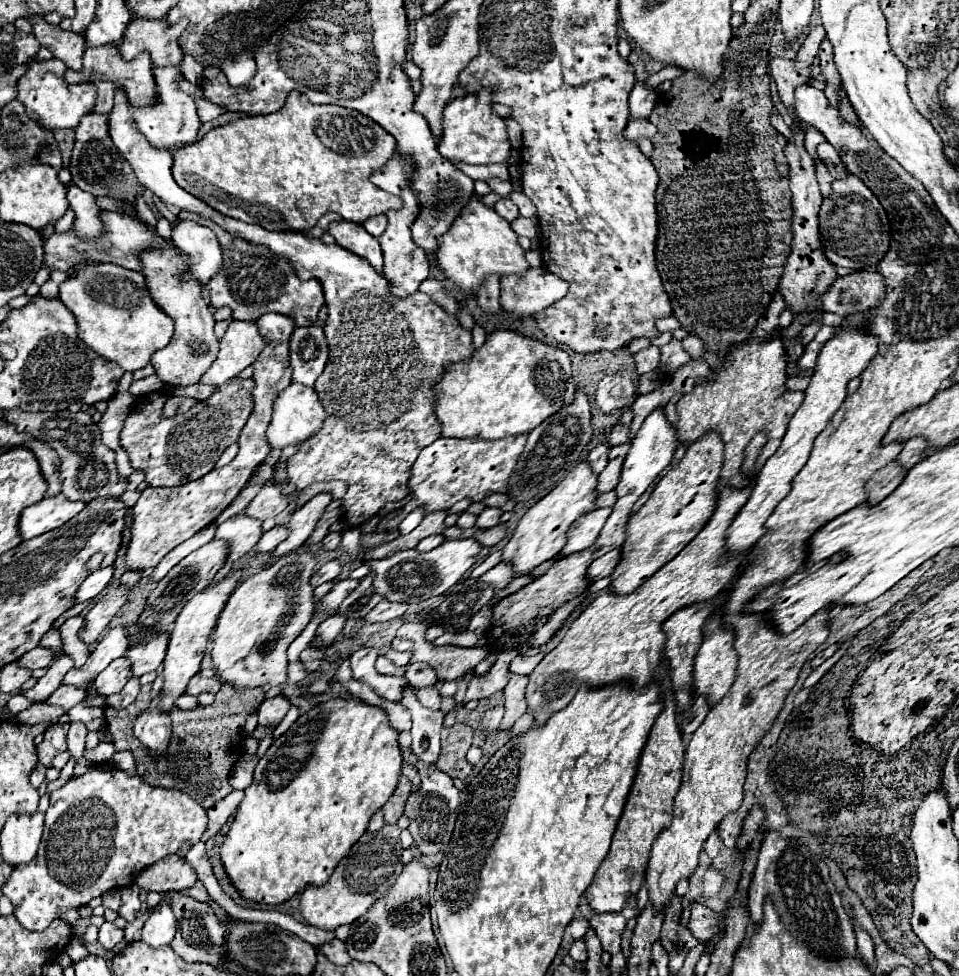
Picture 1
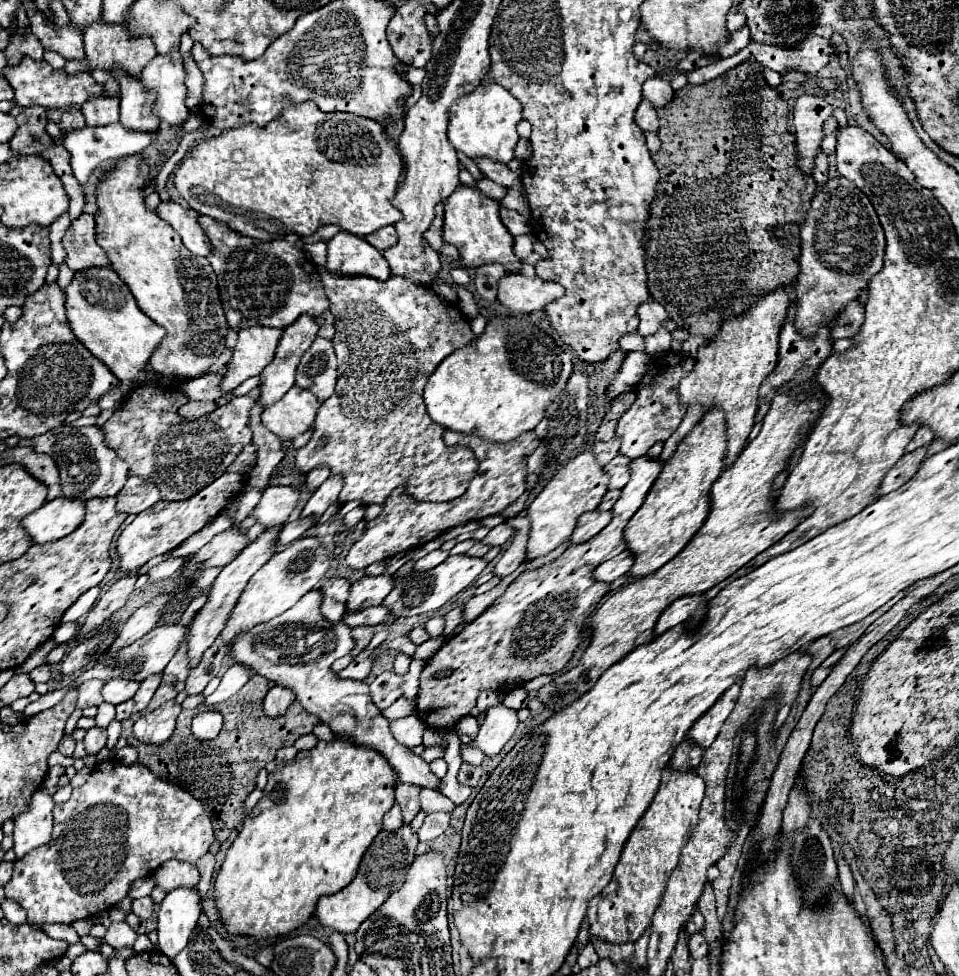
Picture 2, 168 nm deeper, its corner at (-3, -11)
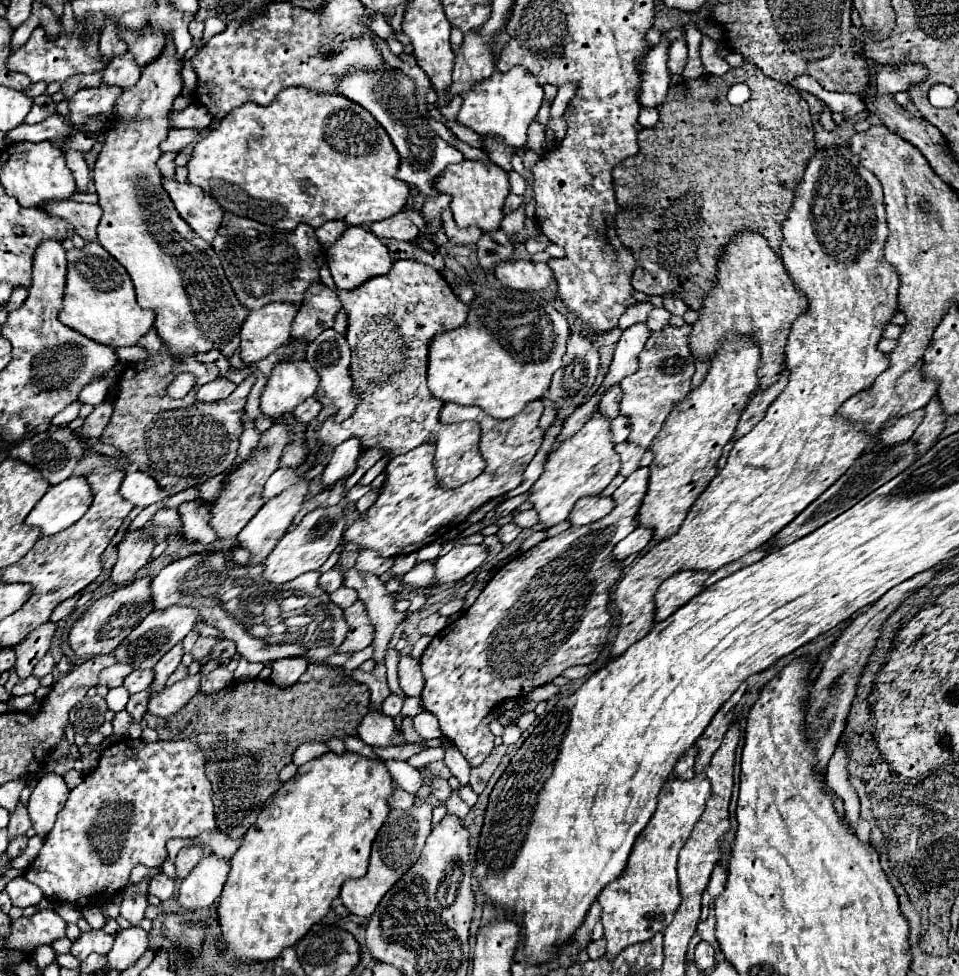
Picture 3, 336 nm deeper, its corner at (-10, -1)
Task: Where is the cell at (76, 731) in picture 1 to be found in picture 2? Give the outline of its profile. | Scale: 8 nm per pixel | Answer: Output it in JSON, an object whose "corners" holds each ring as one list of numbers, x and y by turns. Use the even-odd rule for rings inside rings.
{"corners":[[89,728,85,738,83,738,83,744,85,744,85,750,87,750,87,756,95,756,107,742,107,732,105,730,99,730,99,728]]}

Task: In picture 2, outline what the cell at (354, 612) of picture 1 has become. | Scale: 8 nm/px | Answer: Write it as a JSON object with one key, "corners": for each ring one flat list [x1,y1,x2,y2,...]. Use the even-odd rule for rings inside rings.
{"corners":[[363,576,351,586,349,610,357,612,363,608,379,606,391,588,393,588,393,582,389,576]]}

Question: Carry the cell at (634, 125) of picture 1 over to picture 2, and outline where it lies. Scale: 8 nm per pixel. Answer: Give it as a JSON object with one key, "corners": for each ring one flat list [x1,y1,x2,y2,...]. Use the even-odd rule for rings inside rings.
{"corners":[[641,100,637,112,635,112,635,124,643,130,643,132,657,132,659,130,659,120,657,120,657,112,651,108,651,104,647,100]]}

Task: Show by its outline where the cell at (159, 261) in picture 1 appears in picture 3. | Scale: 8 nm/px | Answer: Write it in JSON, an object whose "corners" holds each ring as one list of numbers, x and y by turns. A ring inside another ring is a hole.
{"corners":[[168,36,166,46,164,46,164,50,160,52,160,56,158,56,156,60,152,60,148,66,142,68,140,80,138,80,130,90,124,90,124,92,118,96,118,100,116,100,116,104,114,104,114,110,112,110,112,114,110,114,110,128,108,128,106,134,104,134,104,146,102,146,100,154,98,154,96,166,94,166,94,184,96,184,98,204,100,204,100,208,104,210,104,216,102,216,100,226,98,226,98,242,100,242,100,244,126,268,126,272,130,274,130,278,132,278,132,282,134,282,134,290,136,290,136,300,138,300,138,304,140,304,142,308,154,310,154,314,156,314,154,326,156,326,160,338,164,340,164,344,168,346,168,350,170,350,172,354,176,354,176,356,178,356,178,354,182,354,182,356,194,356,194,354,198,354,198,352,208,352,208,350,212,350,212,348,222,350,234,336,238,336,240,326,244,324,244,320,246,320,246,316,248,316,248,310,238,302,238,298,236,298,236,294,234,294,234,290,232,290,232,286,230,286,230,282,228,282,224,270,222,270,222,264,220,264,220,260,218,260,218,256,216,256,212,244,210,244,210,242,204,242,204,240,176,214,176,208,174,208,172,200,168,198,166,190,162,188,162,174,160,174,160,170,158,170,158,166,156,166,158,158,162,156,162,152,160,152,158,146,160,146,160,142,166,138,166,134,168,134,168,130,170,130,168,114,170,114,170,110,172,110,172,102,174,102,174,98,182,92,182,86,184,86,182,68,184,68,184,60,176,56,176,48,172,46,172,38]]}

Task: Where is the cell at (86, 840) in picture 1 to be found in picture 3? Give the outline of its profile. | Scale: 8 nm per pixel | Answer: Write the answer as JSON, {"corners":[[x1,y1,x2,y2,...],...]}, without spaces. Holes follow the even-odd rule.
{"corners":[[124,738,106,746,96,770,86,774,82,784,70,790,66,806,60,810,54,828,44,838,44,846,24,878,36,884,50,900,68,900,78,906,106,904,126,886,134,866,162,866,168,856,166,842,170,838,194,838,204,830,216,828,212,784,206,776,206,764,208,756,190,740,146,744]]}

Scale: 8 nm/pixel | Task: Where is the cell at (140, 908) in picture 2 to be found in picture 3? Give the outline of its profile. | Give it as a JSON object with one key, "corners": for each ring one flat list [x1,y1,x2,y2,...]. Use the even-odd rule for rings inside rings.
{"corners":[[160,872,160,874,156,874,156,876,152,878,148,892,154,894,154,896,158,896,160,900,168,900,168,898,174,894,174,884,176,884,176,882,174,882,172,878,168,878,164,872]]}

